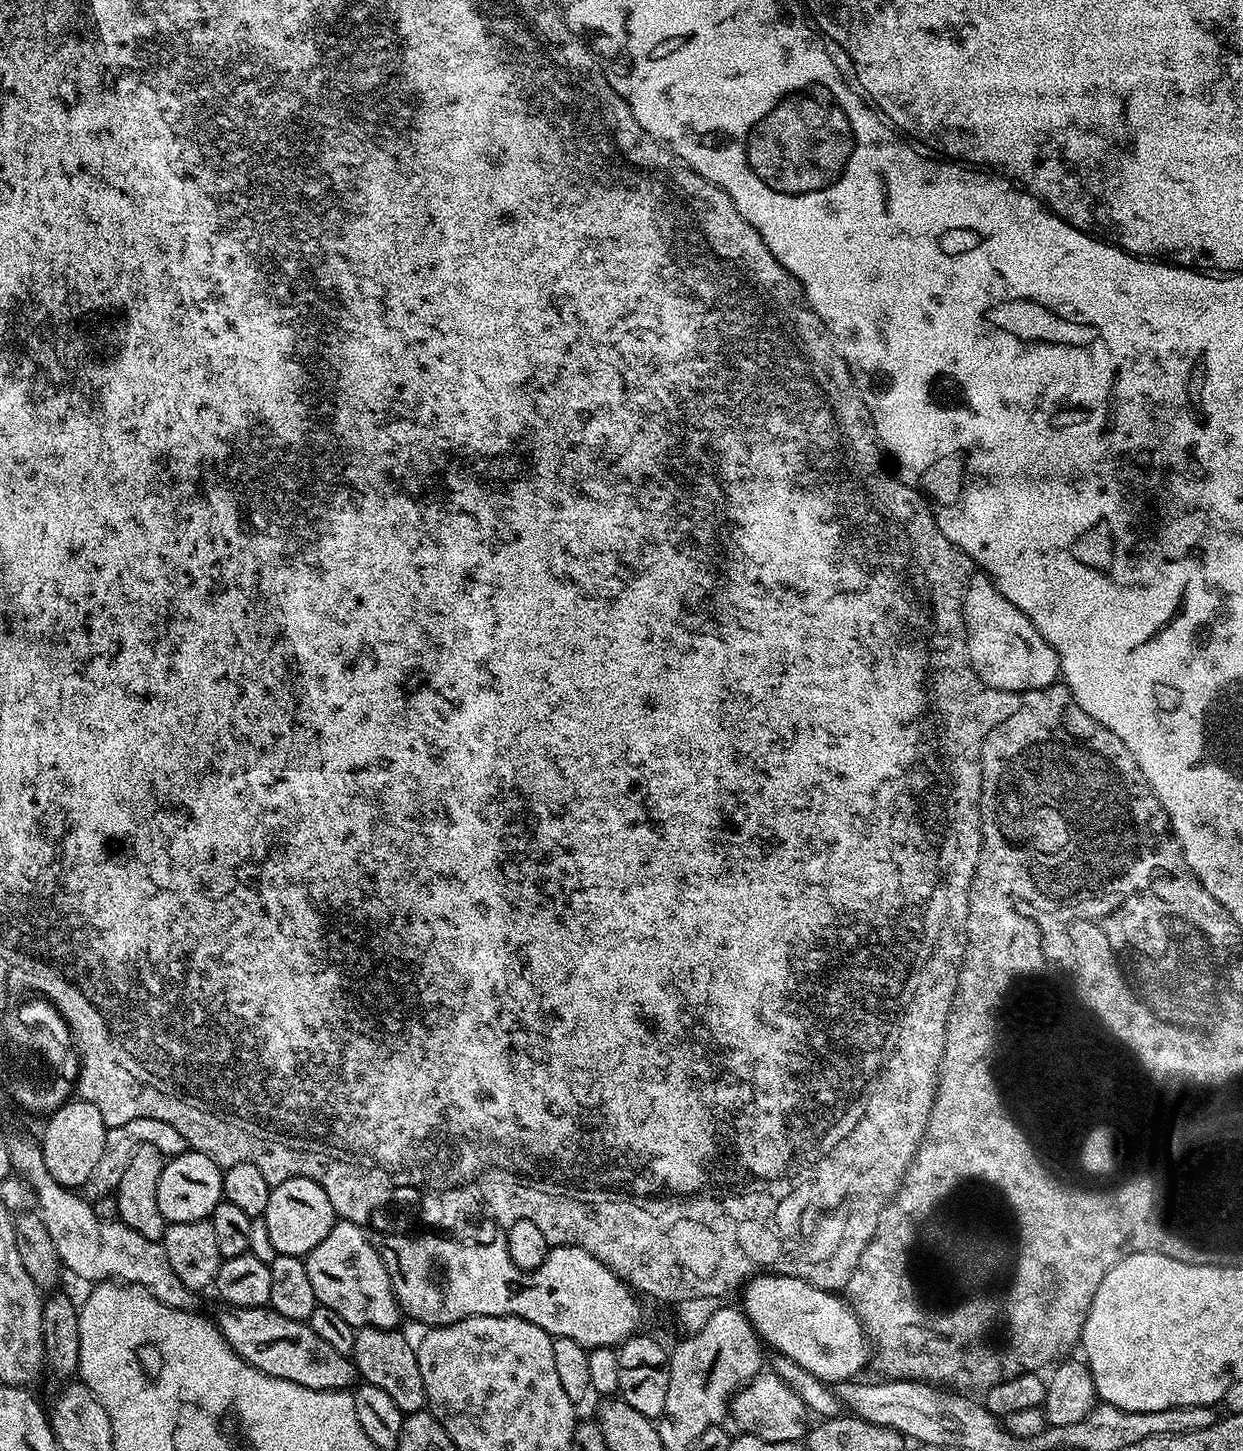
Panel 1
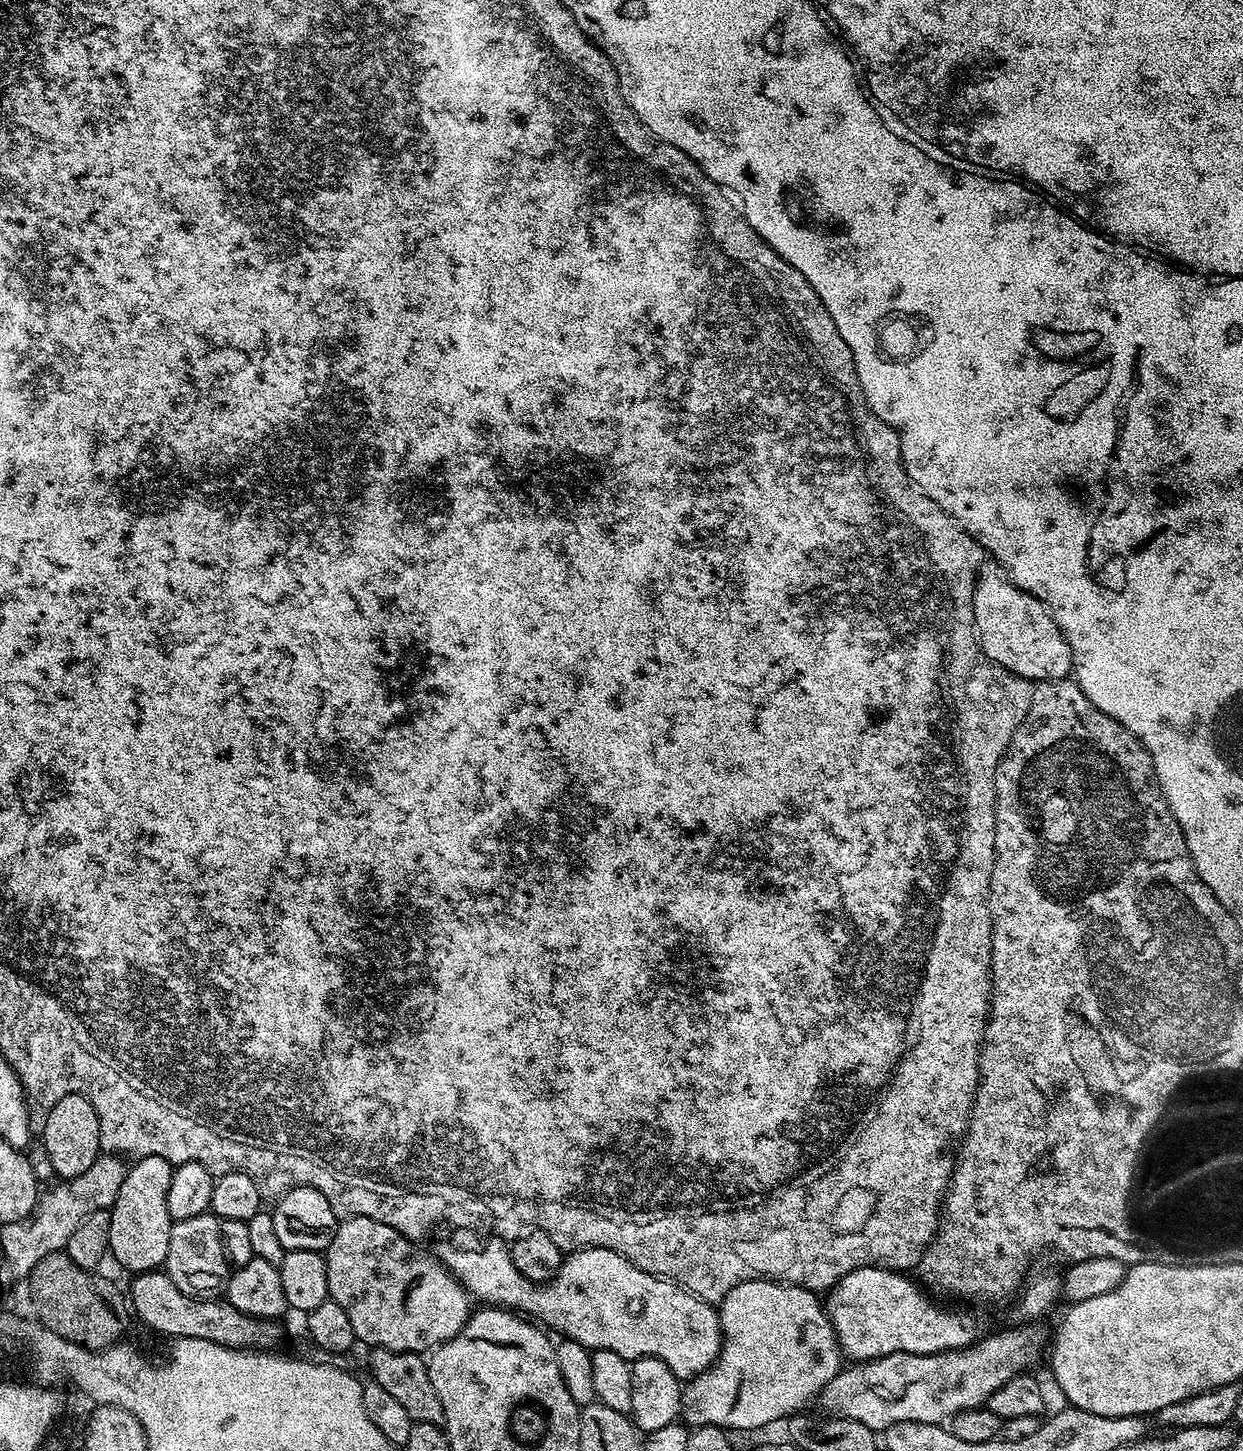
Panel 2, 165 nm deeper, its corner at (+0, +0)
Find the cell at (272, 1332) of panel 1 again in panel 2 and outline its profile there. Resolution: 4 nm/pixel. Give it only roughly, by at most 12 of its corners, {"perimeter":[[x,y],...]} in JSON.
{"perimeter":[[163,1270],[131,1277],[130,1308],[171,1338],[272,1350],[280,1324],[182,1294]]}

